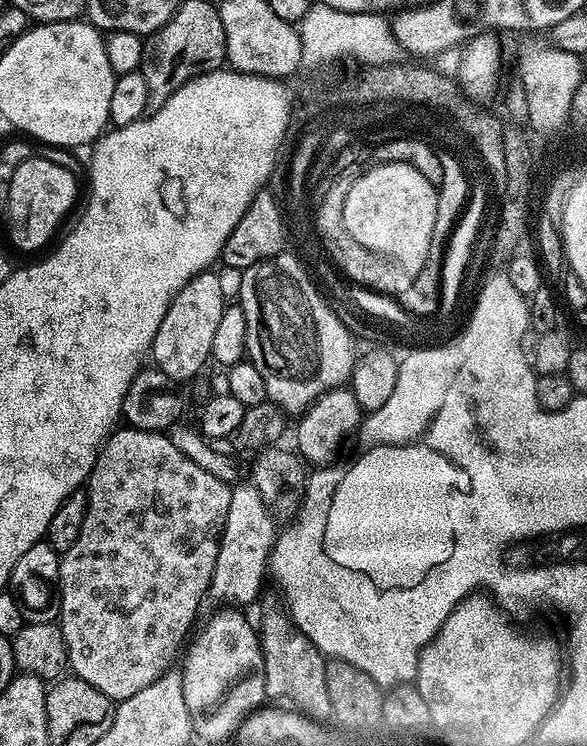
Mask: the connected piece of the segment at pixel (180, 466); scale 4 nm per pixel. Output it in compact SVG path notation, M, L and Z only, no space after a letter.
M120 426L104 441L100 452L96 455L96 464L86 481L88 494L88 510L82 522L82 534L70 546L70 550L62 553L60 562L60 619L58 621L64 641L68 646L68 666L79 680L90 682L102 694L106 694L114 702L129 700L138 690L146 690L152 682L158 682L171 664L177 663L190 633L192 623L200 612L200 603L209 595L214 574L214 562L218 558L220 536L224 532L226 510L230 510L230 494L232 488L222 478L214 478L210 470L202 470L184 453L181 445L176 445L170 435L161 432L147 432L131 426Z

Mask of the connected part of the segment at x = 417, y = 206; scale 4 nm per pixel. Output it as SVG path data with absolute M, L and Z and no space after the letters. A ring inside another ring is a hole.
M380 164L358 187L352 188L345 204L347 230L355 242L368 251L390 258L406 274L415 278L428 265L430 234L434 234L437 203L432 199L432 183L409 164Z

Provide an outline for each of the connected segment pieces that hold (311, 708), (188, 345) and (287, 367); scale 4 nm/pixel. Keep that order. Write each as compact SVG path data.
M287 611L268 612L258 620L260 647L264 649L265 697L286 702L307 713L315 721L324 722L332 716L330 697L326 690L326 657L310 642L306 634L292 621Z
M212 270L200 272L178 290L174 302L170 302L170 310L166 310L166 318L162 318L162 326L158 326L158 334L154 334L151 363L173 382L198 375L204 363L209 363L214 334L226 307L224 284L214 273Z
M283 251L250 270L250 276L256 283L260 320L264 323L266 394L268 400L286 414L303 414L318 397L335 388L345 387L352 379L358 359L354 335L339 320L337 309L331 308L320 297L300 260L299 255Z

